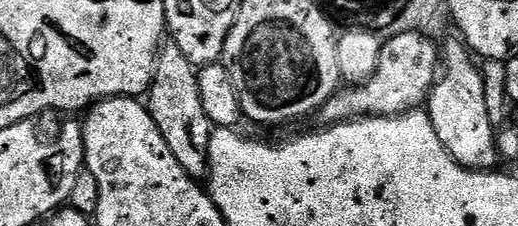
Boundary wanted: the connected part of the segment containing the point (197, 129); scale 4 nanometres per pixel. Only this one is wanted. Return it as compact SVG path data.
M163 45L156 58L148 105L150 115L156 120L156 128L160 128L160 136L164 136L164 144L168 144L168 148L172 148L172 156L180 160L180 168L184 168L190 178L202 180L210 173L210 141L215 127L208 120L208 112L204 112L198 72L199 67L194 66L178 46Z

